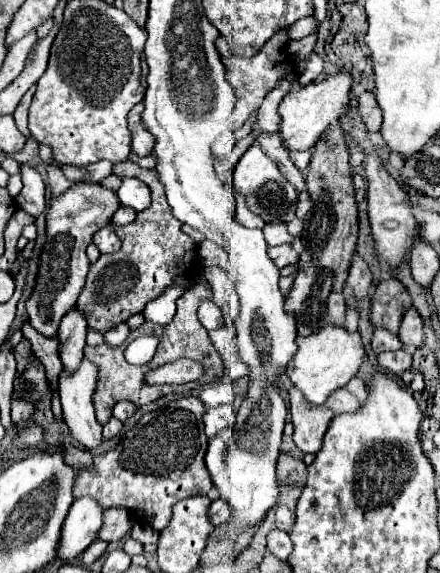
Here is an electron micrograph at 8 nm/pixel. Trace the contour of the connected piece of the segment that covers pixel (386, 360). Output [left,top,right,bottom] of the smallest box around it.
[378,348,412,376]

